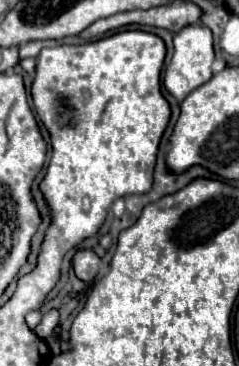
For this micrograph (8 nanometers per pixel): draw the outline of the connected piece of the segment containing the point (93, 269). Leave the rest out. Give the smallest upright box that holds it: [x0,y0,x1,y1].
[73,250,101,282]

